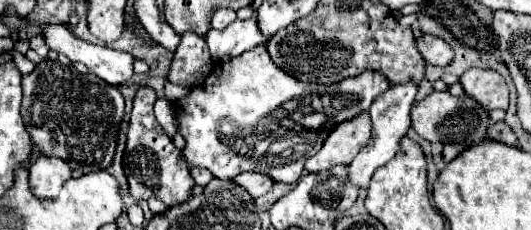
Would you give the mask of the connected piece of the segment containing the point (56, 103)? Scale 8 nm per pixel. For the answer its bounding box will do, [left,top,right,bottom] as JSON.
[21,59,125,173]

